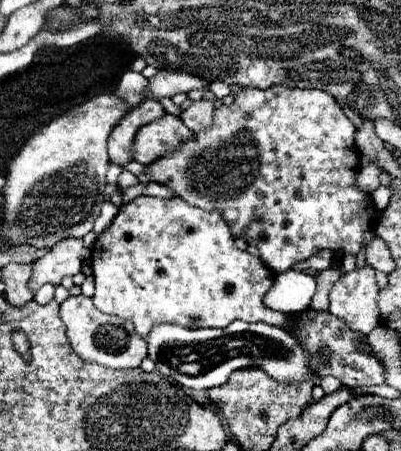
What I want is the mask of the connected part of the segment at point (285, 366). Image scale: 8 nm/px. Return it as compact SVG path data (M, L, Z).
M233 322L227 328L185 328L179 324L155 326L147 336L149 358L155 362L159 374L177 386L191 390L207 390L227 382L229 374L239 368L257 366L269 376L281 382L299 382L309 378L315 382L315 374L309 368L309 354L301 350L301 344L291 332L279 326L263 322Z

